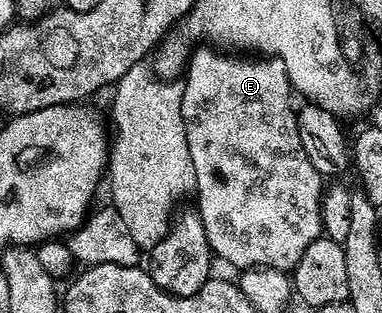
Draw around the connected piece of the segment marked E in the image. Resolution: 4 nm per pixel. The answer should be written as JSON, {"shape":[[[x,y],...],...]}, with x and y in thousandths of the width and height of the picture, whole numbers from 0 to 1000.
{"shape":[[[524,144],[524,160],[497,176],[484,214],[484,246],[476,252],[479,304],[474,307],[474,371],[484,383],[484,447],[495,447],[495,498],[505,511],[505,550],[510,553],[508,629],[521,629],[516,668],[526,703],[537,716],[537,754],[552,783],[552,808],[565,827],[597,837],[618,850],[618,866],[634,869],[668,853],[694,859],[725,859],[749,869],[770,866],[772,850],[788,831],[798,792],[819,780],[846,744],[843,645],[851,610],[848,559],[819,537],[819,511],[798,498],[798,470],[788,463],[788,422],[783,419],[783,380],[777,374],[775,329],[762,329],[767,291],[757,230],[746,230],[746,204],[736,204],[730,185],[707,179],[618,179],[605,166],[586,166],[550,144]]]}

